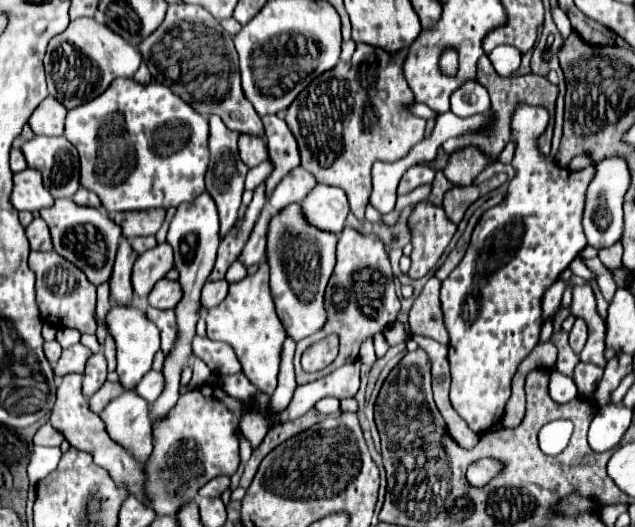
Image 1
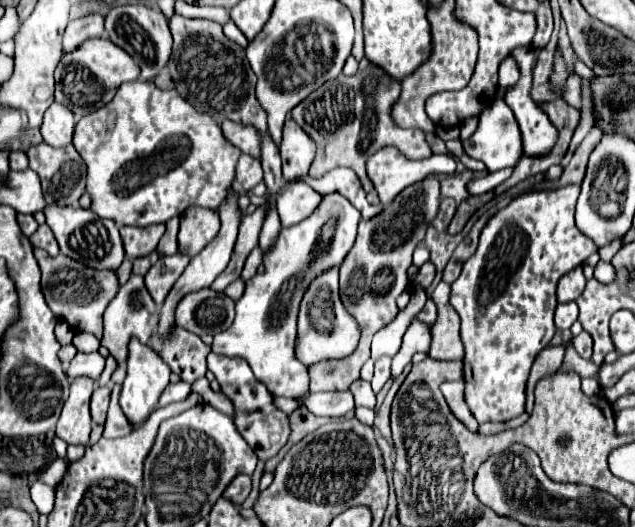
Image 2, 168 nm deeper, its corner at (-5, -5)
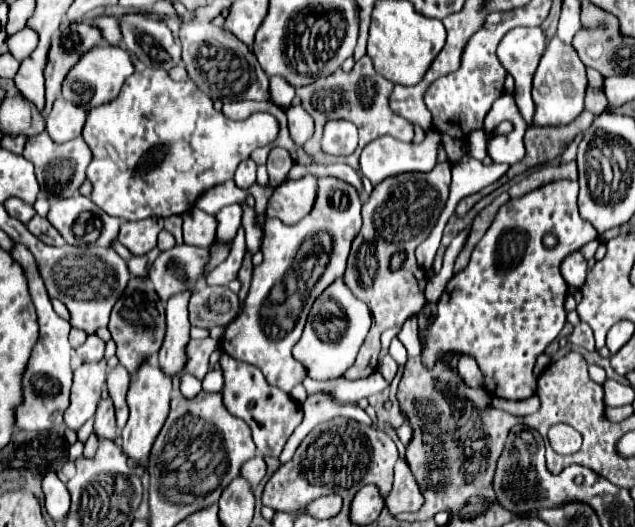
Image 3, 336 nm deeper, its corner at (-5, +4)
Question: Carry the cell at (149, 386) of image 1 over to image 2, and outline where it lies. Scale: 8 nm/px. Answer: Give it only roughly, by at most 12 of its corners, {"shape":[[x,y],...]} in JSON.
{"shape":[[188,382],[168,384],[158,406],[180,402],[190,394]]}

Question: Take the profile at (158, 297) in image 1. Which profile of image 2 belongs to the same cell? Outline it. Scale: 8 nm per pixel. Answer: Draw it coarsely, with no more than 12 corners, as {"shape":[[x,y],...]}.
{"shape":[[202,288],[174,310],[176,326],[218,334],[234,320],[234,300]]}

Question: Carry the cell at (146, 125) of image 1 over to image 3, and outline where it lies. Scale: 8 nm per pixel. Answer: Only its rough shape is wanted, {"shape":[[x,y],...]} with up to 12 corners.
{"shape":[[134,71],[88,113],[92,201],[190,211],[274,143],[196,83]]}

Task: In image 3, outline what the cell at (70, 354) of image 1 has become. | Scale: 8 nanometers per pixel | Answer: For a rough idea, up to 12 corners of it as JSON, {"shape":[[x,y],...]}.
{"shape":[[88,335],[86,343],[76,349],[82,361],[100,361],[104,341]]}

